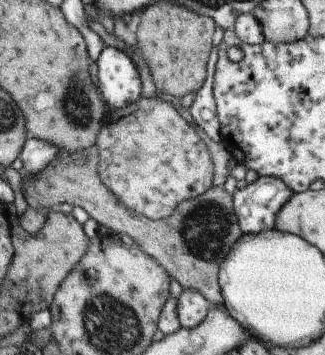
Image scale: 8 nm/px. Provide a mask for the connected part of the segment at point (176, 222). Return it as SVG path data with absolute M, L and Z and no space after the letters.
M97 147L76 150L72 154L61 151L41 171L28 180L21 177L21 190L28 208L50 211L60 203L78 205L99 225L112 232L131 237L146 254L173 277L181 289L199 291L211 306L222 307L223 299L217 282L222 259L234 242L242 236L233 210L233 195L223 186L213 184L204 193L181 201L167 218L151 220L133 209L126 209L100 181L97 174Z

